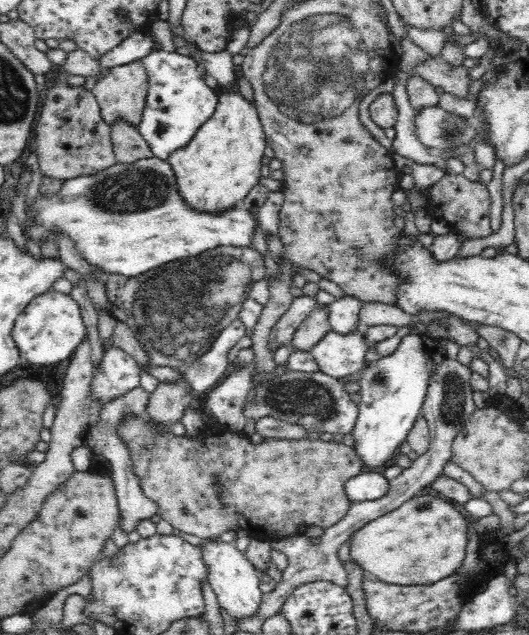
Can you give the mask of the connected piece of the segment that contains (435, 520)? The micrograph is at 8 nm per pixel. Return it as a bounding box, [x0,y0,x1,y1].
[348,494,469,586]

